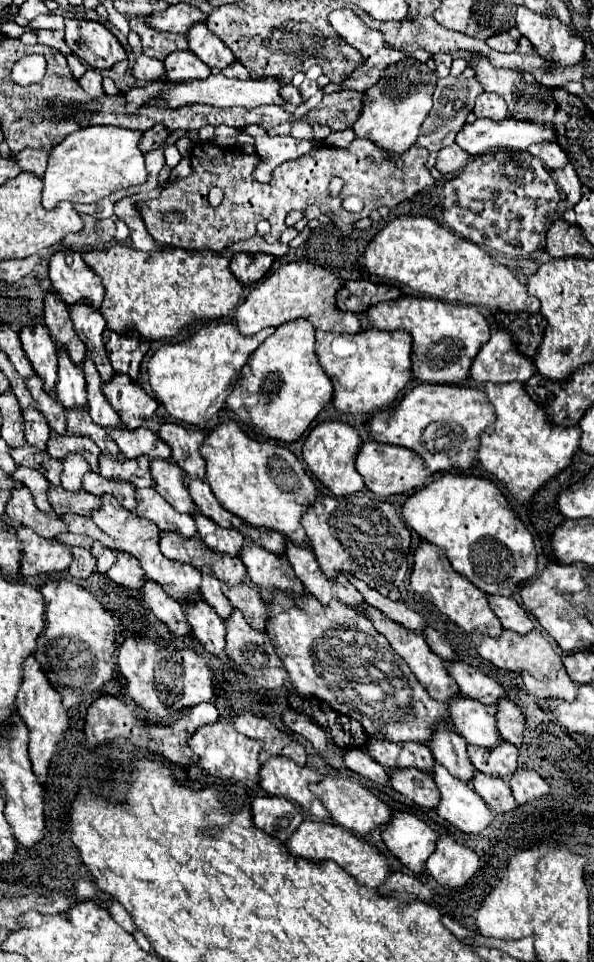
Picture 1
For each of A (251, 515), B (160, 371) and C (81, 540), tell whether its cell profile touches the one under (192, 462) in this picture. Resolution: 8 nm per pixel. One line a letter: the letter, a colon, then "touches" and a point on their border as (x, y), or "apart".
A: touches (202, 456)
B: touches (185, 424)
C: apart

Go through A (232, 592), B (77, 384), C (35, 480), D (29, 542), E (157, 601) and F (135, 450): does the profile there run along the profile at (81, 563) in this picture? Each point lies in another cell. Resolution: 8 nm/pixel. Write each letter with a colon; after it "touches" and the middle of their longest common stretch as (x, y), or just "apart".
A: apart
B: apart
C: apart
D: touches (72, 558)
E: apart
F: apart

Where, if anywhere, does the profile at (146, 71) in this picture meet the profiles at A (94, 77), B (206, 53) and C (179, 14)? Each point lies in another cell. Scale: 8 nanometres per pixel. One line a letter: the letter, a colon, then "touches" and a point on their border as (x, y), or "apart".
A: apart
B: apart
C: apart

